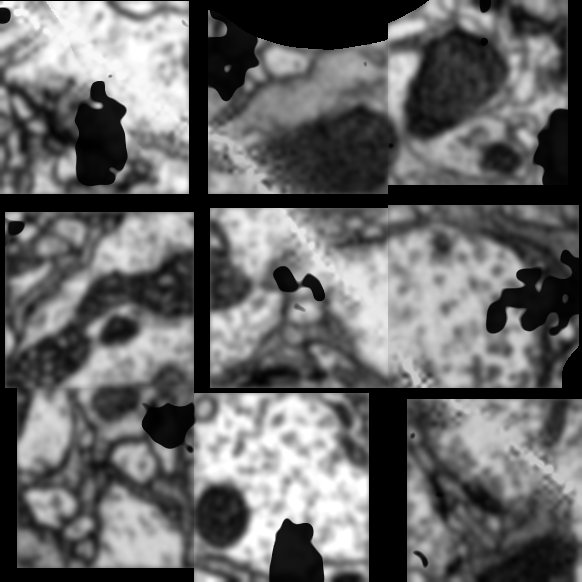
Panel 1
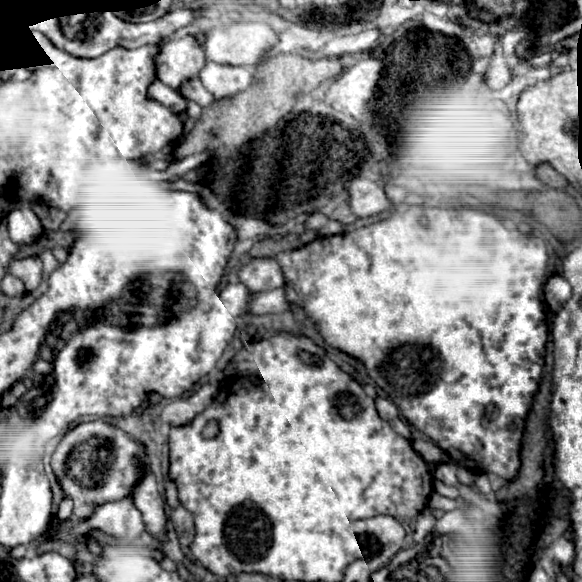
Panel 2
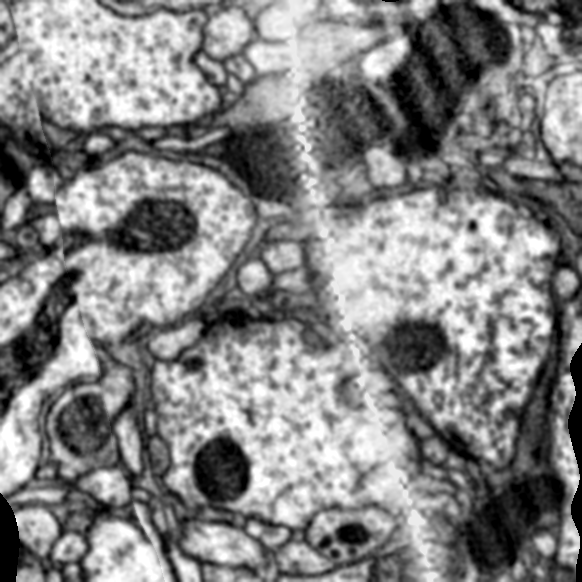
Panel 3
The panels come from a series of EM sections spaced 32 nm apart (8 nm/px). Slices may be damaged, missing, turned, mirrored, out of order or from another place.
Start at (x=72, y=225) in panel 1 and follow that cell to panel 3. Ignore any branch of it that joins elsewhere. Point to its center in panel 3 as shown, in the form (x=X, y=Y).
(x=49, y=228)

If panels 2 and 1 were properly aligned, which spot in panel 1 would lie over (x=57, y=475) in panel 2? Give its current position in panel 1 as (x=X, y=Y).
(x=81, y=408)

